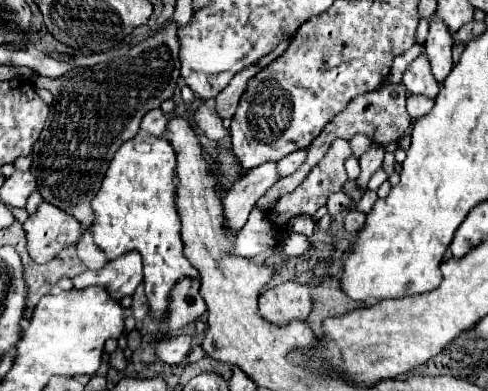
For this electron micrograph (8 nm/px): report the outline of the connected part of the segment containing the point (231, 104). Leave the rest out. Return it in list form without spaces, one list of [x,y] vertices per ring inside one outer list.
[[[247,67],[243,71],[239,71],[231,81],[229,85],[223,89],[223,93],[217,95],[217,113],[225,119],[225,117],[233,117],[235,115],[235,109],[237,109],[237,103],[245,91],[245,85],[247,81],[257,73],[259,69],[257,67]]]

